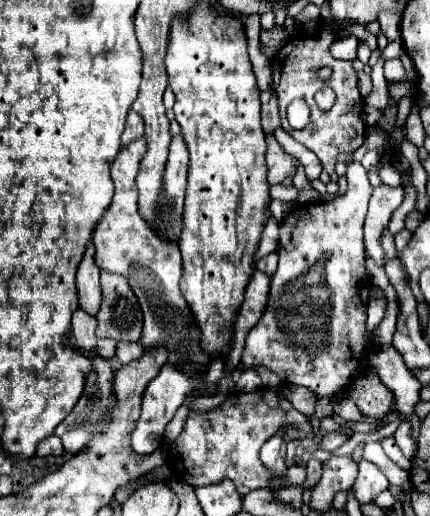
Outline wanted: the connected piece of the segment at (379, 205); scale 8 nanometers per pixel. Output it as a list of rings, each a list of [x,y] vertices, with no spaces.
[[[383,184],[373,188],[363,232],[366,254],[379,267],[385,266],[385,253],[380,245],[381,234],[388,228],[393,211],[403,203],[403,199],[405,199],[403,187],[391,188]]]

